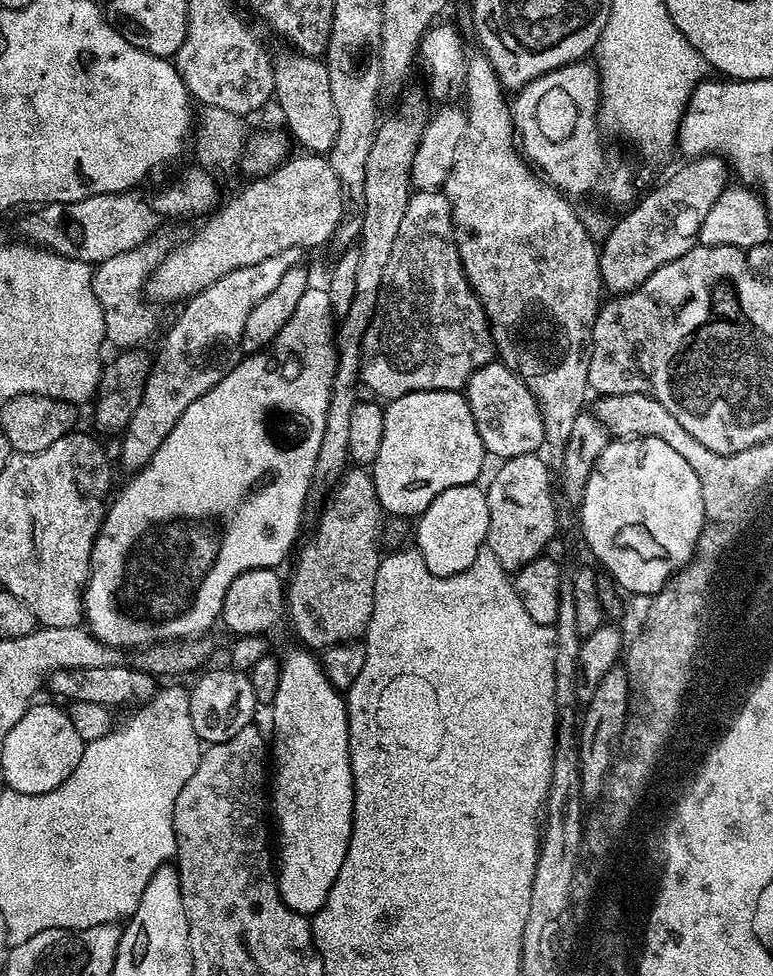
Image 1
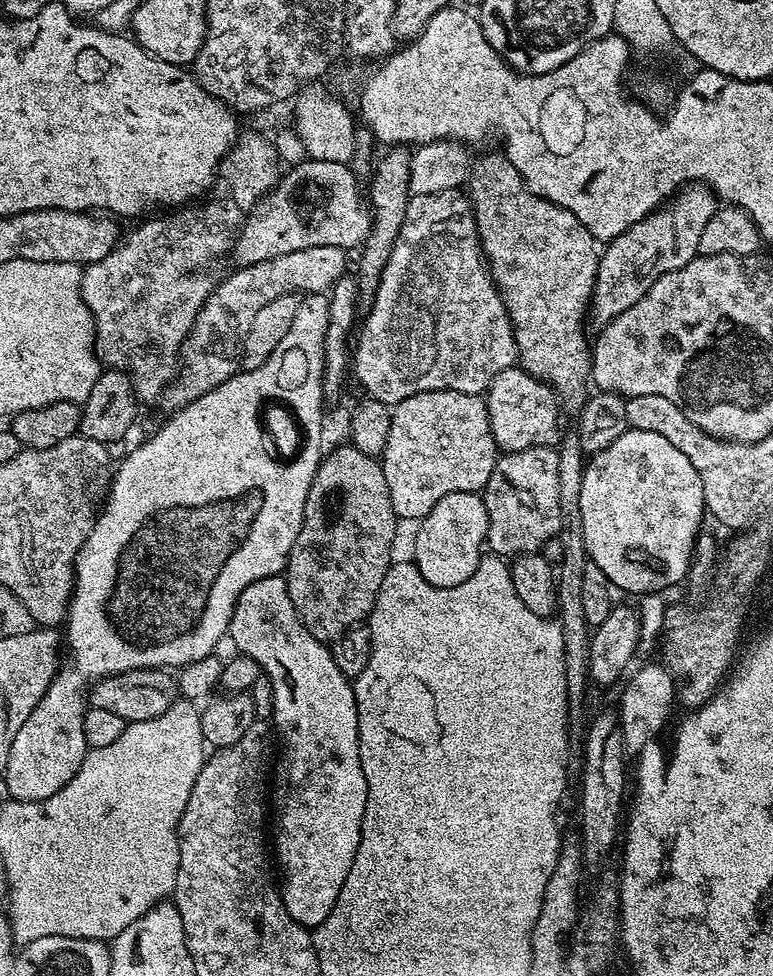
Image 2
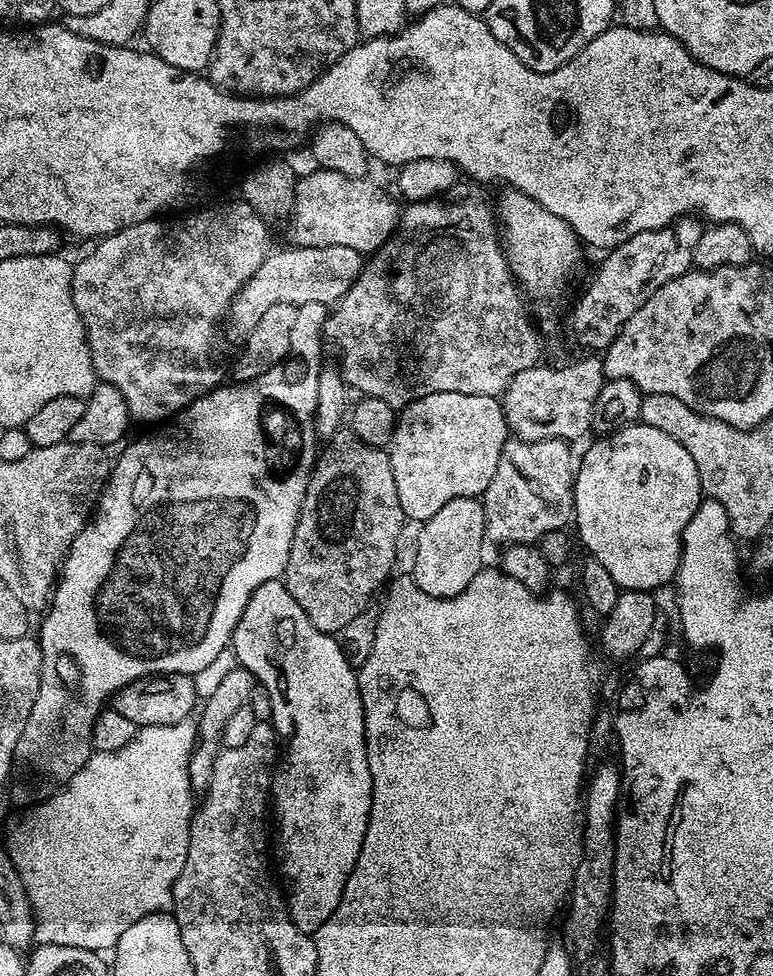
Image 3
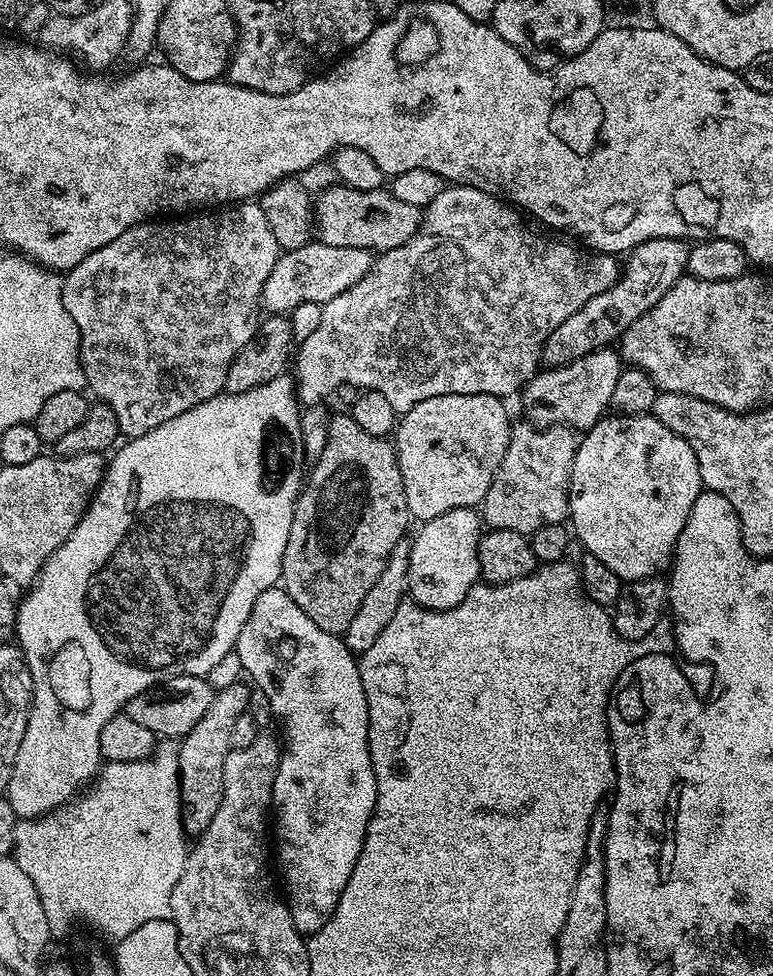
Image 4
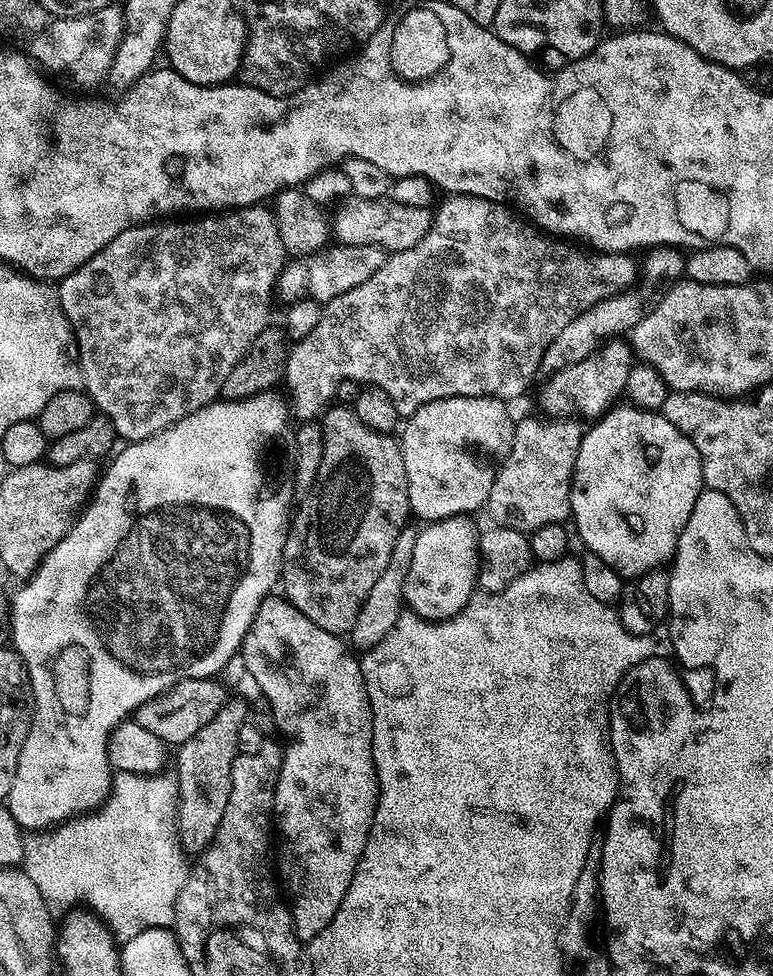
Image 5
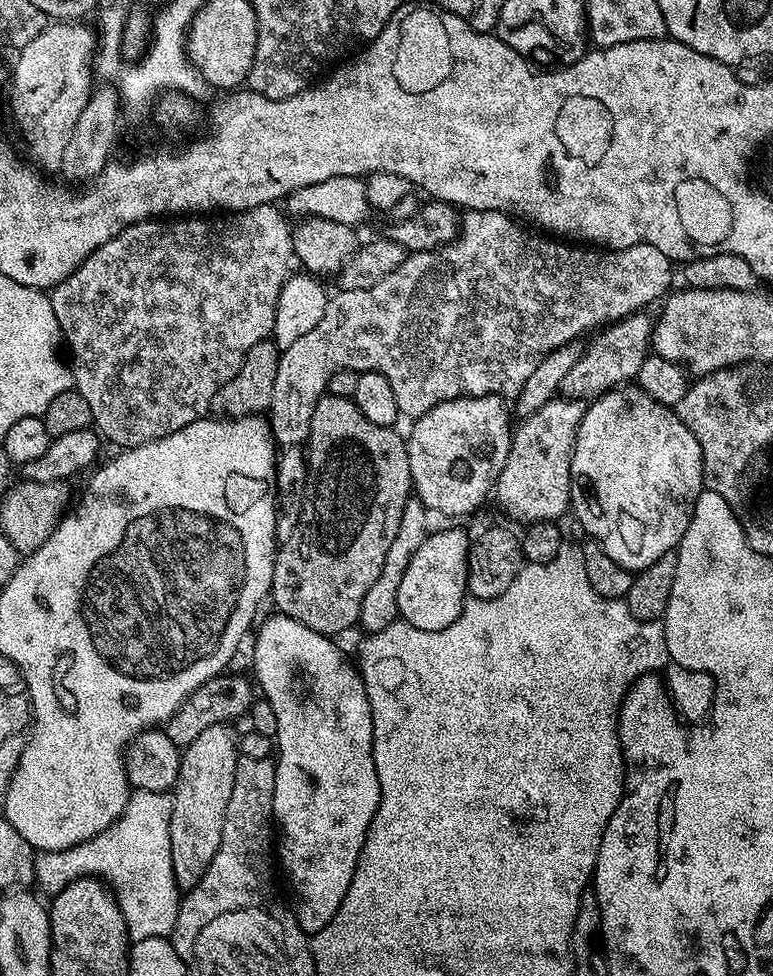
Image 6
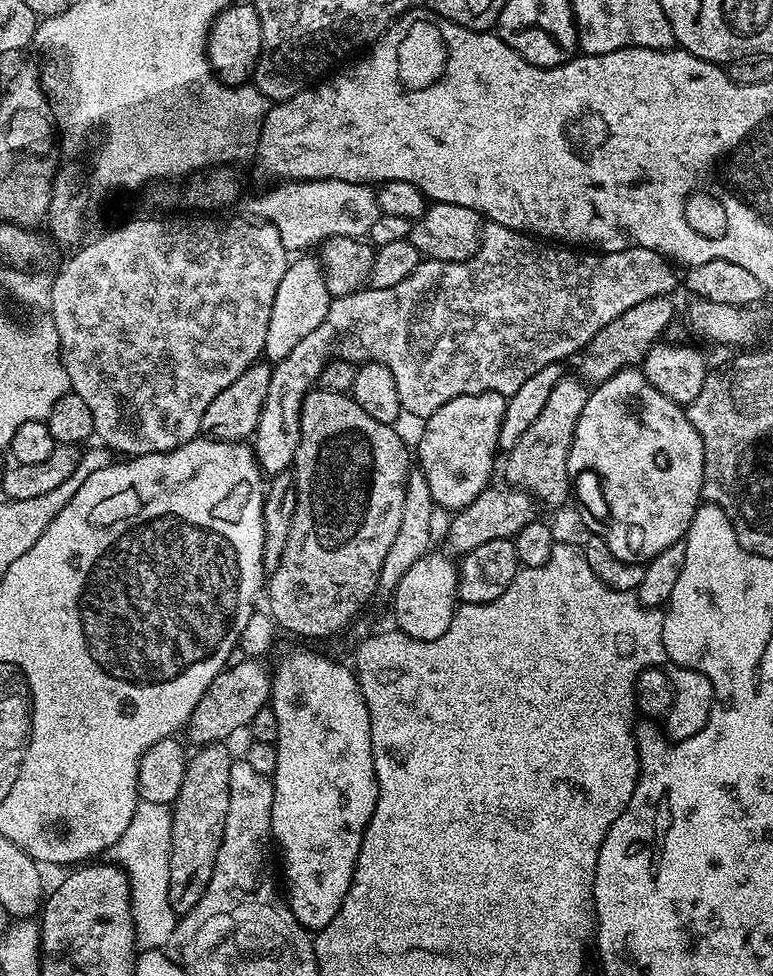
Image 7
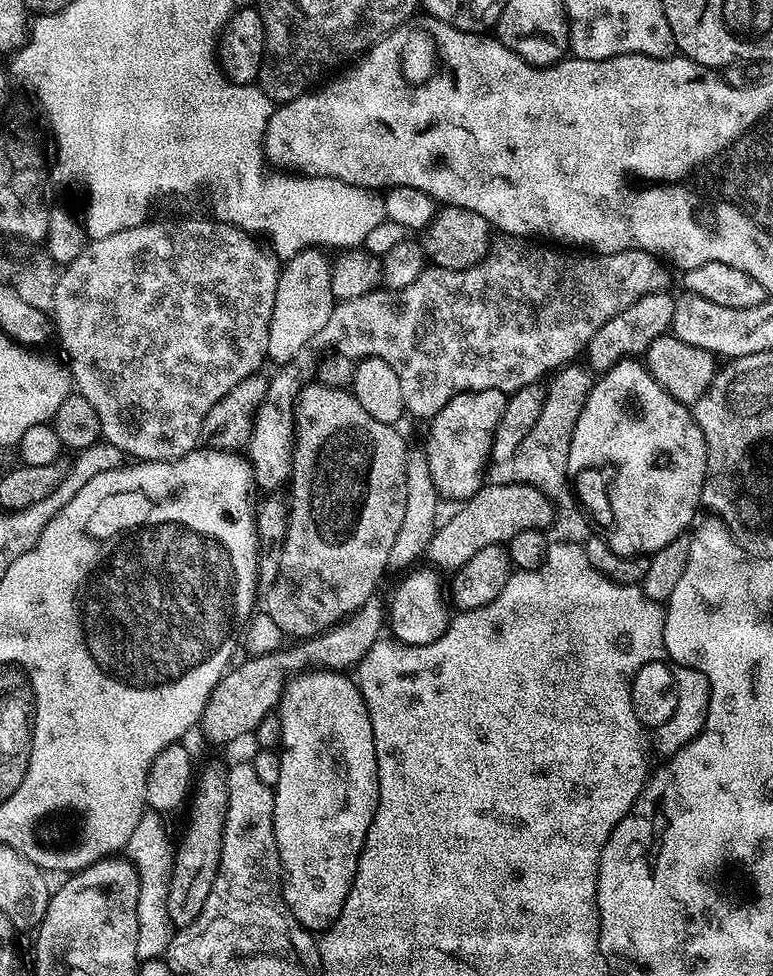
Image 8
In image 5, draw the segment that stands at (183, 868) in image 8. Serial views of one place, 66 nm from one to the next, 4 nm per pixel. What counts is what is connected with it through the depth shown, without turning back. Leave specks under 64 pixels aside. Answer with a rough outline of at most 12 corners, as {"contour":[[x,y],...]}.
{"contour":[[247,699],[175,753],[176,829],[204,853],[230,799]]}

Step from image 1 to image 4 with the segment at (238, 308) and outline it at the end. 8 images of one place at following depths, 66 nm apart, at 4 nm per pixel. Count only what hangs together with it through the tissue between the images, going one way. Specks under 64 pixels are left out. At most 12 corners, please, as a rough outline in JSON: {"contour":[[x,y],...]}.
{"contour":[[309,242],[276,259],[262,297],[323,306],[372,269],[367,248]]}

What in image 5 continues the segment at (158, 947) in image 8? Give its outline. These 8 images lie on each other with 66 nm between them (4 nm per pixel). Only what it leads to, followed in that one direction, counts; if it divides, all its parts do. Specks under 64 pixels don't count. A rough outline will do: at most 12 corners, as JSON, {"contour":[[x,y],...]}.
{"contour":[[171,775],[25,839],[53,909],[171,929],[190,871]]}

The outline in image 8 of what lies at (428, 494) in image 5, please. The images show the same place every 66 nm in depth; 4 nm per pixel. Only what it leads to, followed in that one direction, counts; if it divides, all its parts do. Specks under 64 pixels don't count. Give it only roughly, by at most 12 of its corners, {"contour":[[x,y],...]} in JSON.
{"contour":[[463,392],[428,428],[430,478],[445,501],[468,500],[508,396]]}

